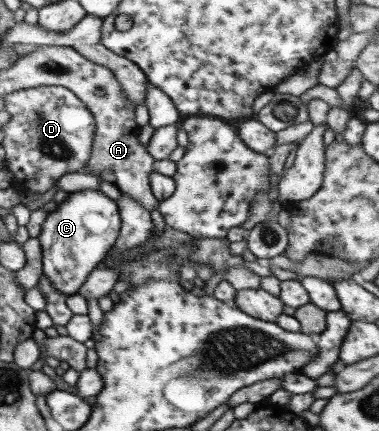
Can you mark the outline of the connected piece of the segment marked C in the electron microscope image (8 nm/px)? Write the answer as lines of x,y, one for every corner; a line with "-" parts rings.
101,190
72,192
52,212
48,212
42,225
40,241
43,275
66,297
79,293
88,275
96,268
116,244
121,230
121,217
117,202

